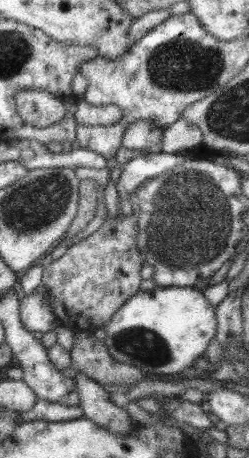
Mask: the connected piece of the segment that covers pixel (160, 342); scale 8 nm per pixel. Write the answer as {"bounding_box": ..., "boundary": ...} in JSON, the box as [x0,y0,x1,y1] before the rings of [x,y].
{"bounding_box":[101,286,215,380],"boundary":[[[154,286],[150,291],[139,290],[120,305],[103,325],[104,338],[101,342],[114,361],[137,367],[154,380],[169,378],[192,364],[197,355],[204,353],[208,341],[214,337],[215,327],[214,307],[206,301],[201,291],[194,287]]]}

